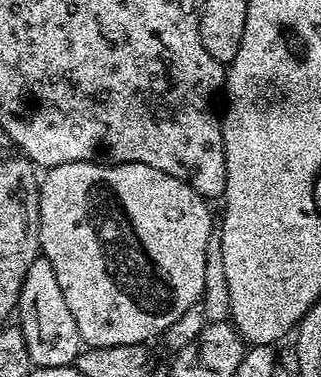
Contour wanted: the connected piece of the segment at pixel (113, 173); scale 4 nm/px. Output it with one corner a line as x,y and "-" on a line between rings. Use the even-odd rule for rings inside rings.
90,161
87,163
68,163
48,168
39,183
39,237
41,238
41,255
51,261
59,289
63,289
63,298
79,325
81,341
85,347
110,347
111,345
148,344
149,339
164,336
166,329
182,317
196,303
201,302
203,293
203,273
207,273
207,245
215,235
215,217
209,212
210,204
191,185
142,163
106,163

